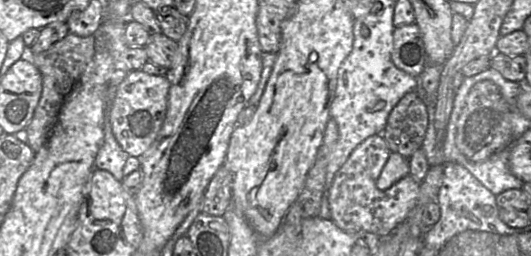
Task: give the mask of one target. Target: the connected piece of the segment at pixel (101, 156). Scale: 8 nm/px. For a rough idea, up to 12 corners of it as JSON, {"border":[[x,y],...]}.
{"border":[[111,125],[105,127],[95,168],[122,181],[129,154],[118,144]]}

